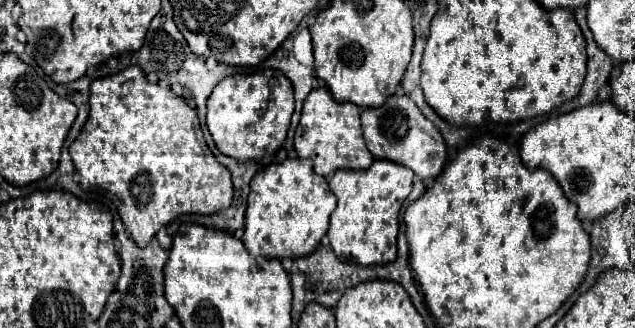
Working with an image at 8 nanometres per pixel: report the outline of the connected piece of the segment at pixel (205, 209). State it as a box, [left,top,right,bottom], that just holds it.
[70,67,234,247]

